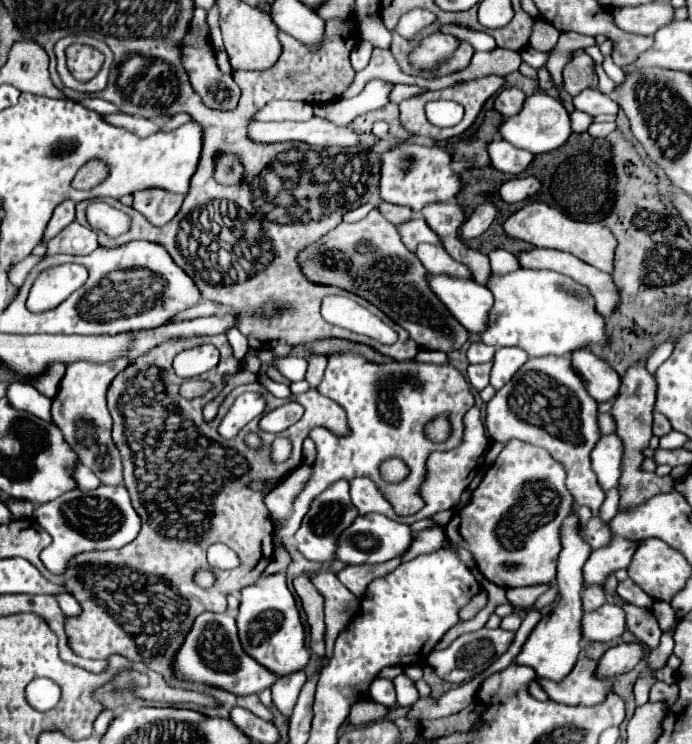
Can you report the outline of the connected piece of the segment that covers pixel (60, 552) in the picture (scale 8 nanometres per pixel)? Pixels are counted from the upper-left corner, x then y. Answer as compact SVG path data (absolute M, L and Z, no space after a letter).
M99 485L91 491L73 489L69 493L63 493L59 499L41 503L33 511L33 519L51 535L55 543L55 551L45 551L41 555L41 561L51 573L63 573L67 561L81 553L91 549L119 549L133 541L139 533L139 515L133 511L129 493L123 485Z

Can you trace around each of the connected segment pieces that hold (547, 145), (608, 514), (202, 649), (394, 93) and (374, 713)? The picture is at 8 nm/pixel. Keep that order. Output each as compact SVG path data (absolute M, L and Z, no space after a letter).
M535 93L531 97L527 97L523 101L523 107L519 111L519 115L513 117L503 117L501 125L499 125L499 135L511 143L513 147L521 147L525 151L531 153L547 153L553 151L557 147L561 147L567 137L571 135L571 127L569 127L569 113L565 111L565 107L553 99L547 93Z
M611 489L611 491L607 491L607 497L603 501L603 507L599 511L599 519L603 523L607 523L617 515L617 511L619 511L619 495L617 495L617 489Z
M207 611L195 619L187 639L183 641L183 647L179 647L179 651L175 653L171 661L171 673L175 675L175 679L219 687L233 695L259 693L261 689L271 687L277 679L277 675L267 671L259 663L255 663L255 659L251 659L241 649L237 627L235 627L235 617L227 613L219 615L219 613L207 613Z
M395 85L395 87L391 89L391 103L401 103L403 99L413 97L413 95L421 93L421 91L425 91L425 89L413 87L413 85Z
M357 701L351 705L349 721L355 725L363 725L369 721L379 721L387 713L387 707L375 703L375 701Z

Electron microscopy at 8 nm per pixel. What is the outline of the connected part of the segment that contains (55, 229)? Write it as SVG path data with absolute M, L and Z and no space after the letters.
M63 201L55 209L55 213L53 213L53 217L51 217L51 221L49 221L47 229L45 229L43 245L47 245L59 231L63 231L63 227L67 227L73 221L75 221L75 203L73 201Z

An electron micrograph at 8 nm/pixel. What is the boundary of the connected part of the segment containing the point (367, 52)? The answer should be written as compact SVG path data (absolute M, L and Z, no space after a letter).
M359 40L358 43L355 45L350 54L350 60L353 68L357 72L367 66L373 48L374 46L371 45L371 43L363 40Z

